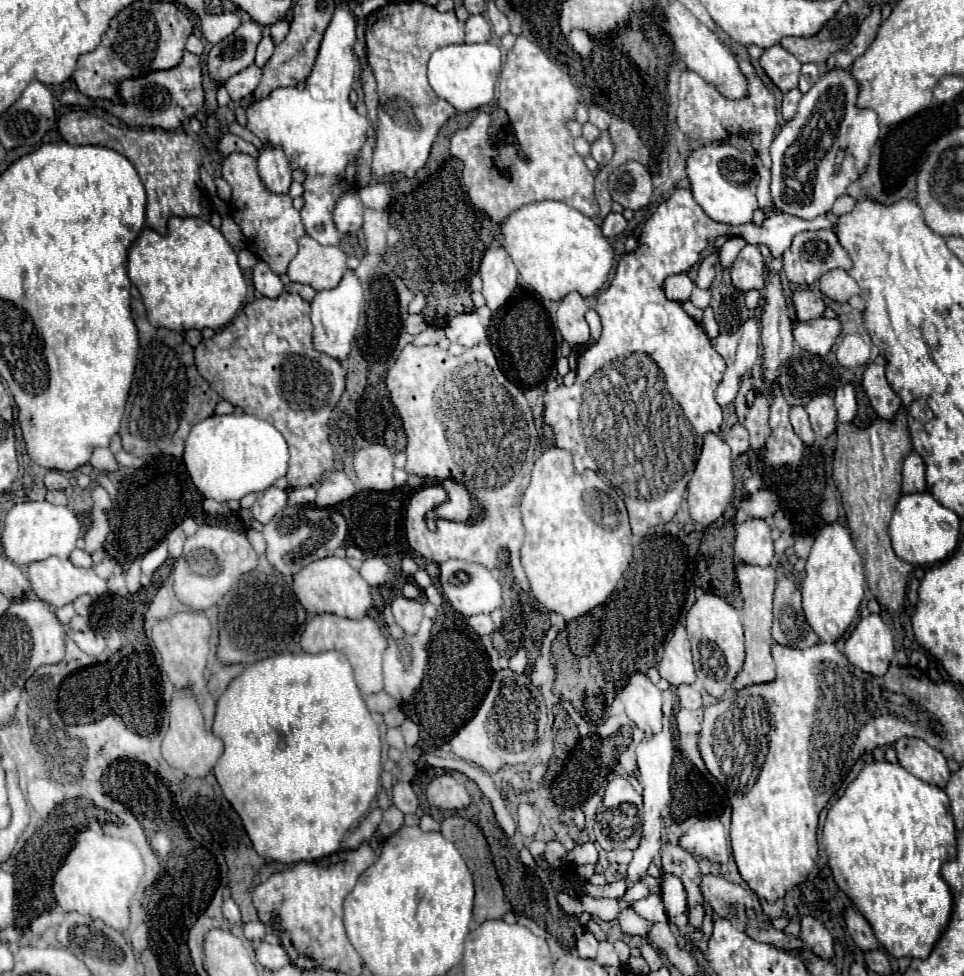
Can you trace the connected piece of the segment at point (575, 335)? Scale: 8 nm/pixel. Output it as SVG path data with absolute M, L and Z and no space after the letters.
M569 293L557 309L554 325L563 339L571 345L583 345L589 341L589 325L585 321L587 303L579 293Z

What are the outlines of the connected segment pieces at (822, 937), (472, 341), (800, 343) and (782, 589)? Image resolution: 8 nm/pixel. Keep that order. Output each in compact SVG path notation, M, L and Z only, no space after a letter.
M803 917L801 919L801 933L799 937L805 941L805 945L821 959L831 959L833 957L833 939L829 931L817 921L815 917Z
M475 313L473 315L457 315L455 319L449 321L445 333L451 343L459 343L467 349L475 347L477 343L487 341L485 327L479 323L479 317Z
M819 317L813 321L799 321L799 323L793 323L793 339L797 347L809 353L827 355L839 335L839 329L841 325L837 319Z
M779 573L777 577L773 615L775 615L773 637L777 643L795 647L795 649L807 649L819 643L817 633L805 621L805 615L801 609L801 591L783 573Z

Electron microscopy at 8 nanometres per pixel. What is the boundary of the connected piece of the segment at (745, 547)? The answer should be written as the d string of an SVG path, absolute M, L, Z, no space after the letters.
M751 517L735 527L735 555L739 561L749 563L749 565L761 565L767 567L771 565L771 559L775 555L773 547L773 537L771 537L771 527L767 525L765 519Z

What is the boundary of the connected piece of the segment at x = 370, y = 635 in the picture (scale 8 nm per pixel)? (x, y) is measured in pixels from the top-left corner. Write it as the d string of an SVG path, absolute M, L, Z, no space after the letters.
M331 613L315 615L303 635L301 635L301 649L305 653L323 653L323 651L341 651L355 669L355 681L363 695L373 695L383 689L383 649L387 645L387 637L383 629L371 619L365 617L363 621L351 621L347 617L335 617Z

